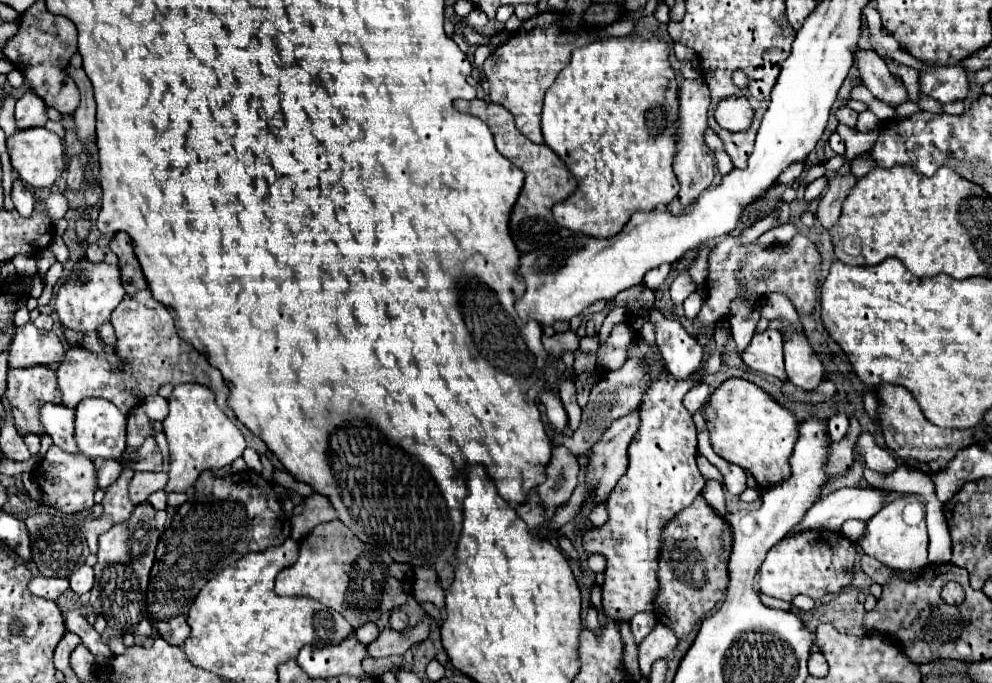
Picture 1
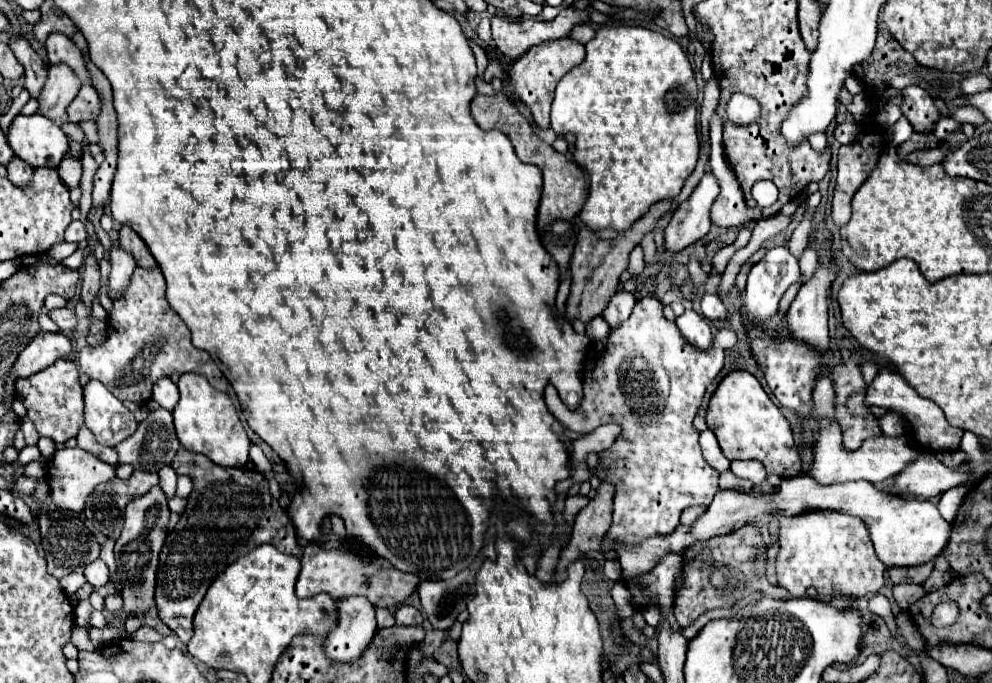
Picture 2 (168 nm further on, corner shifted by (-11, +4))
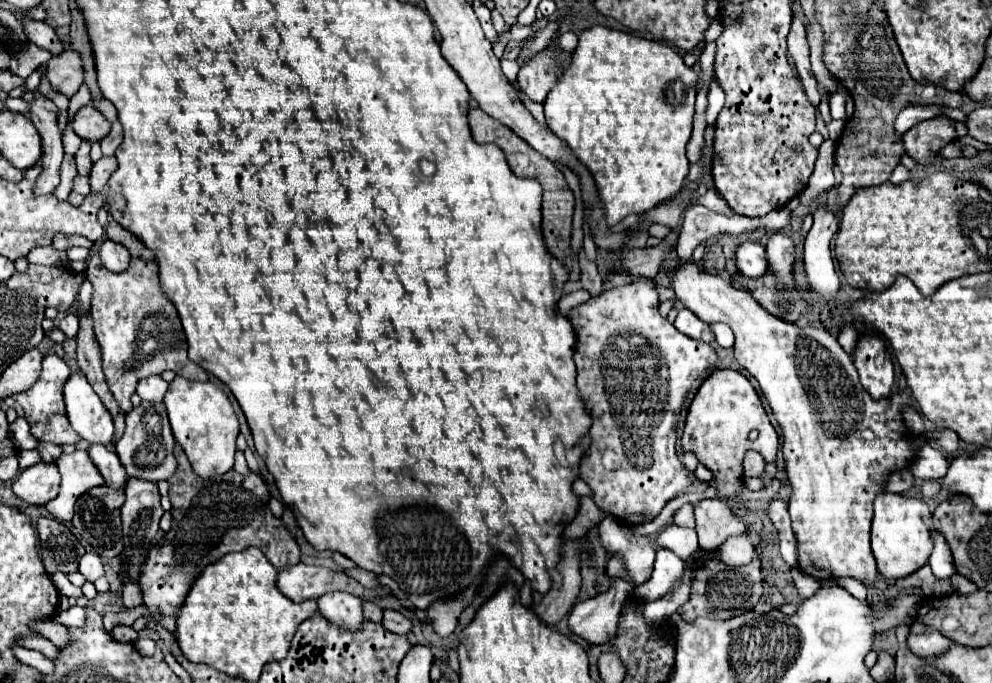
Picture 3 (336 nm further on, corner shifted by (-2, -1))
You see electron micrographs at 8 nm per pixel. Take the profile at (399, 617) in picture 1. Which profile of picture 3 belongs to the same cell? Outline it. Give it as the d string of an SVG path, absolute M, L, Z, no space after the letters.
M384 609L384 619L382 619L382 625L386 631L392 631L392 633L410 633L412 629L412 623L410 619L406 619L400 611L394 611L394 609Z

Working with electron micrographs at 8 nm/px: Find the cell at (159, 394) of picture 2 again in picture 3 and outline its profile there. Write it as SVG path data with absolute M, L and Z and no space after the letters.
M160 375L144 377L138 381L138 387L136 387L136 393L144 401L162 401L166 391L168 391L168 383Z

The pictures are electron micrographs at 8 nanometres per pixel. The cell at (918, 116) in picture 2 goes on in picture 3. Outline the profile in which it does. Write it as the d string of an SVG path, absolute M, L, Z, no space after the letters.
M936 117L930 121L922 121L910 131L904 133L904 147L906 153L918 165L932 165L938 163L938 153L958 139L954 121L948 117Z

